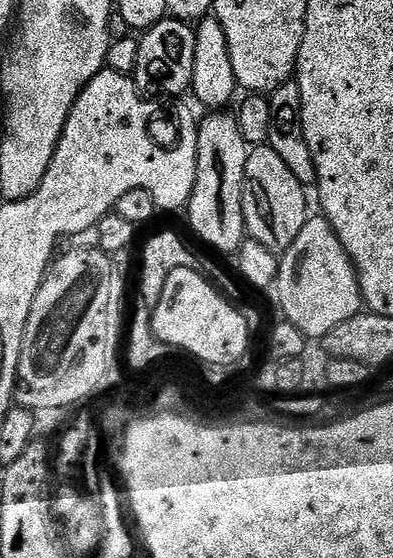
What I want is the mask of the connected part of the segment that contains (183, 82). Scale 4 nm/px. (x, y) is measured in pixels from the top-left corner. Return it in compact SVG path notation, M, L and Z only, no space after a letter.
M166 17L139 39L139 61L132 78L138 91L149 97L181 97L193 85L195 73L195 30L186 20Z

